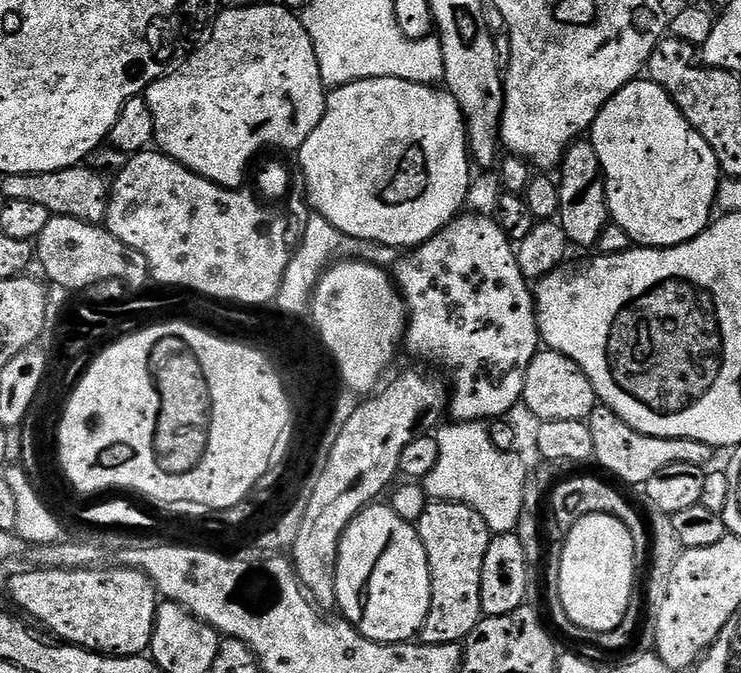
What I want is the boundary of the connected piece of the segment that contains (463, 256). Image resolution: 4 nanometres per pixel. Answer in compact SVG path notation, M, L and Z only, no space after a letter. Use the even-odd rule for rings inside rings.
M477 214L457 216L425 244L417 244L399 257L394 265L394 283L408 310L403 347L406 352L408 348L410 355L420 360L433 360L448 371L450 399L447 411L451 419L475 424L507 417L508 411L523 401L526 370L541 351L542 341L530 281L518 266L513 241L500 229L495 218Z

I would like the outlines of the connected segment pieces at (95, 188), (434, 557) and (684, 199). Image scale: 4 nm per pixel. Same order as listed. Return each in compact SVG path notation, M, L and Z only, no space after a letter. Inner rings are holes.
M77 166L53 172L6 176L3 177L2 183L5 201L34 202L38 206L46 206L46 210L53 216L78 218L87 224L103 225L108 215L109 181L92 168Z
M441 500L428 503L418 521L418 531L420 541L424 543L432 579L430 610L426 614L419 639L426 644L460 644L482 618L482 562L486 559L486 550L494 534L488 529L486 522L482 522L482 514L478 514L478 510L470 510L470 506L465 504Z
M637 78L618 90L592 124L590 143L604 171L611 223L622 226L633 245L676 248L708 227L722 181L718 158L662 86Z

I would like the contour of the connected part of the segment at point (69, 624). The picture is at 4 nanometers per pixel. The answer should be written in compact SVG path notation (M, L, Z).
M33 567L32 572L23 570L8 576L8 596L21 608L19 611L25 617L33 616L38 623L45 624L56 635L53 637L65 644L77 644L92 652L102 652L106 656L139 656L147 653L152 646L152 631L156 625L157 590L151 580L136 568L104 567Z

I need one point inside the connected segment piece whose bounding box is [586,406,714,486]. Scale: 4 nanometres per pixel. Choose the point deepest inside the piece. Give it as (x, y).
(632, 456)

